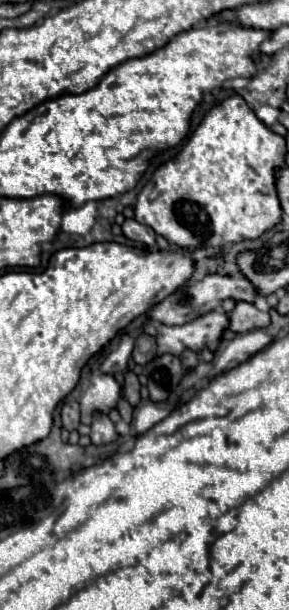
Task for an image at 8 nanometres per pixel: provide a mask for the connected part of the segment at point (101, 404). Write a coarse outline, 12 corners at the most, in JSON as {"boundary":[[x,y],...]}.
{"boundary":[[93,373],[79,401],[81,423],[115,409],[121,387]]}

